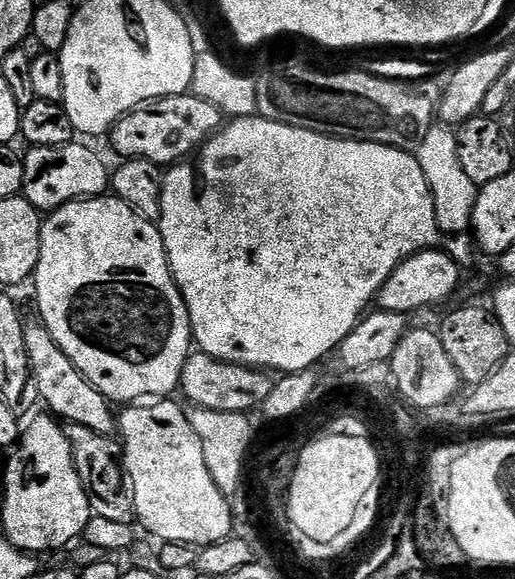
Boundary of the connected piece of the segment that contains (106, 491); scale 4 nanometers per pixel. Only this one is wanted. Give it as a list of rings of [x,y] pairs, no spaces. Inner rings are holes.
[[[66,422],[65,436],[73,450],[73,460],[85,490],[89,493],[89,506],[92,514],[99,519],[119,521],[132,524],[135,519],[133,500],[127,490],[126,480],[123,478],[123,447],[120,442],[112,443],[109,435],[100,435],[87,425]]]

